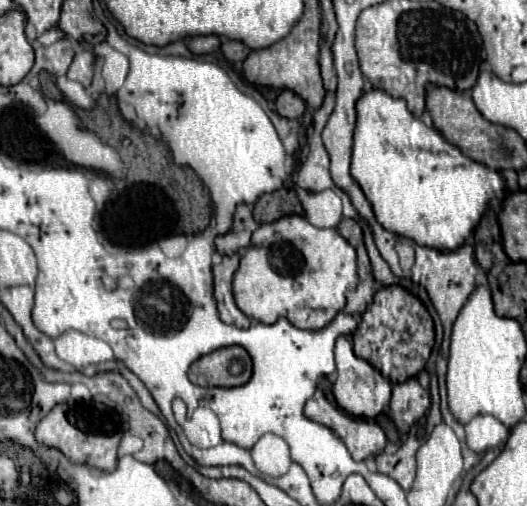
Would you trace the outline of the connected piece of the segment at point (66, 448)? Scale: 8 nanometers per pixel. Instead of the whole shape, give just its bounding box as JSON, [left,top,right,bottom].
[36,404,120,470]

